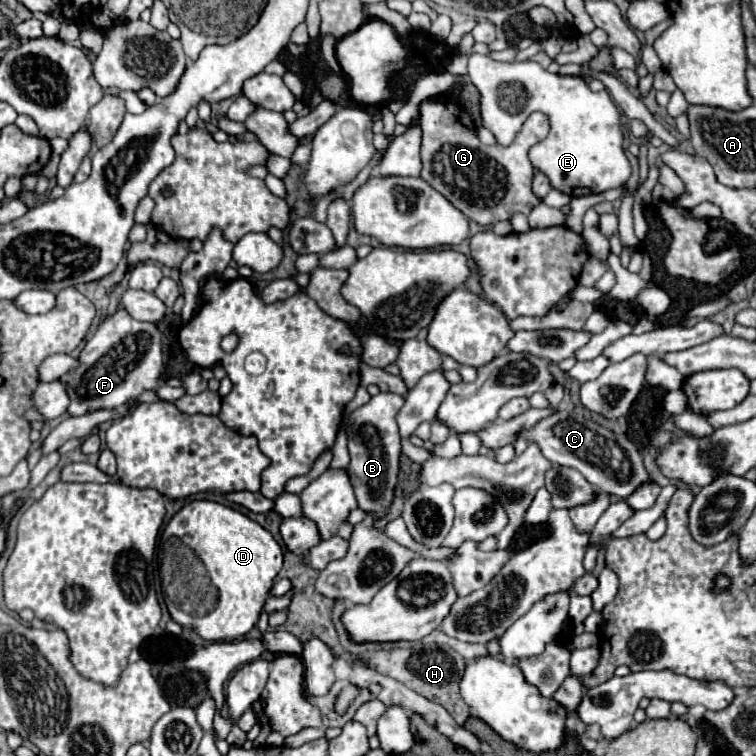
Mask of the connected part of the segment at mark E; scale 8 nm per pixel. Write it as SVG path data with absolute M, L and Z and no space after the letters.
M473 53L469 57L469 77L471 83L479 89L481 93L481 119L487 129L493 131L497 137L497 143L509 145L515 135L519 133L523 121L533 113L541 111L549 117L551 121L551 131L547 139L539 141L537 145L531 147L529 151L529 161L533 163L535 169L543 171L551 185L559 189L561 193L567 195L591 195L591 193L601 193L609 189L623 187L625 181L631 175L631 165L625 157L623 149L623 133L621 133L621 113L615 107L611 95L607 91L591 91L587 87L587 81L583 77L565 77L565 75L553 75L545 71L541 65L535 61L521 61L521 63L499 63L491 61L487 55Z

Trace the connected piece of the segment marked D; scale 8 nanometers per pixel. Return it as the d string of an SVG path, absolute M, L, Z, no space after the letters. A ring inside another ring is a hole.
M215 501L187 503L185 507L181 507L181 511L173 515L169 525L165 527L165 533L179 537L195 551L219 591L219 601L215 609L205 617L187 615L171 603L169 613L173 621L183 627L191 627L199 633L199 637L207 641L235 641L251 631L259 619L273 579L283 565L283 553L273 535L265 531L259 523L251 521L247 515Z

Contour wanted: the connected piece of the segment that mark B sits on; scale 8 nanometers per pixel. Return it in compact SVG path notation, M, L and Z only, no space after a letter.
M379 393L371 401L349 415L349 455L351 463L347 473L355 487L355 497L363 511L375 511L377 517L385 515L393 503L393 489L397 483L399 455L401 455L401 435L397 427L397 413L405 399L397 393Z

